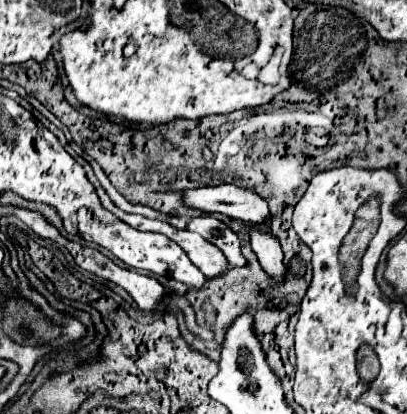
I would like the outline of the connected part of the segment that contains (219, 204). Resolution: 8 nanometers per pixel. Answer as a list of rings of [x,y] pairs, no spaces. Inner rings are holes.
[[[235,183],[207,185],[197,189],[181,191],[183,205],[207,213],[223,213],[233,219],[241,219],[245,223],[267,223],[269,209],[267,201],[257,193],[243,189]]]

